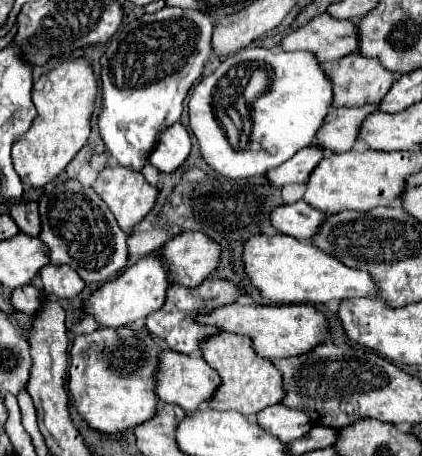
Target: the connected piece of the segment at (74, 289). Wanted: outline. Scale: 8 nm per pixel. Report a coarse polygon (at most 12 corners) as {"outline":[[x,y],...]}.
{"outline":[[42,266],[40,282],[54,298],[74,298],[84,280],[70,266]]}

